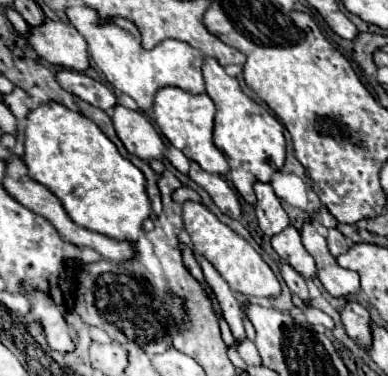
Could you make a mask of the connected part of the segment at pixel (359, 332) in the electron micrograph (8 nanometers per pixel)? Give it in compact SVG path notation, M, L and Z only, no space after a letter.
M347 301L341 309L341 323L351 339L355 339L359 345L369 347L371 345L371 333L369 333L369 313L367 309L357 301Z

